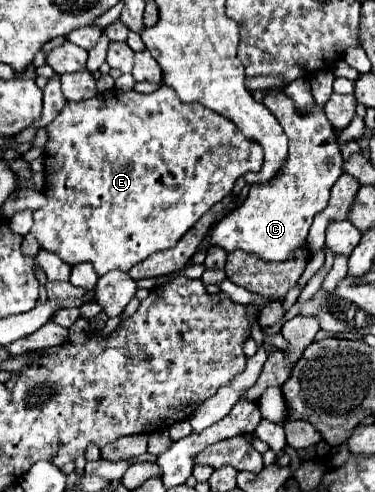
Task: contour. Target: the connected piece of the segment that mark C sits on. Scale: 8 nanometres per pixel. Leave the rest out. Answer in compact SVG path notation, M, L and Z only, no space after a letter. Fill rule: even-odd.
M269 90L263 98L263 104L273 112L273 116L283 126L287 138L289 138L289 156L285 166L281 168L279 176L273 178L273 182L251 186L245 202L237 206L231 214L227 214L221 222L217 222L209 246L221 246L227 252L243 250L249 254L255 254L259 260L291 260L295 258L295 252L305 246L309 226L313 222L313 216L321 212L327 206L327 198L331 192L331 186L337 182L337 178L343 174L343 158L337 146L337 134L331 122L327 120L325 112L315 104L307 114L299 114L293 106L293 102L285 96L285 92Z

